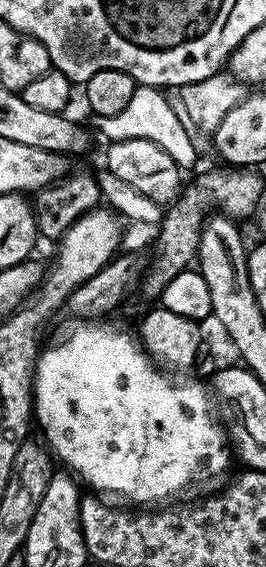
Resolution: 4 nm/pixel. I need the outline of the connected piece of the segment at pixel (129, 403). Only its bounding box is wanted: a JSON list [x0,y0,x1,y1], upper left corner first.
[32,319,234,507]

